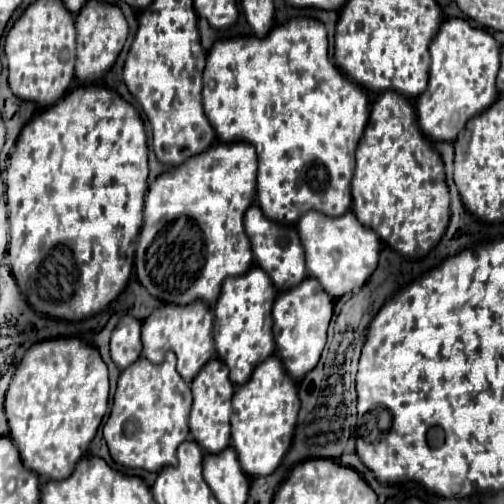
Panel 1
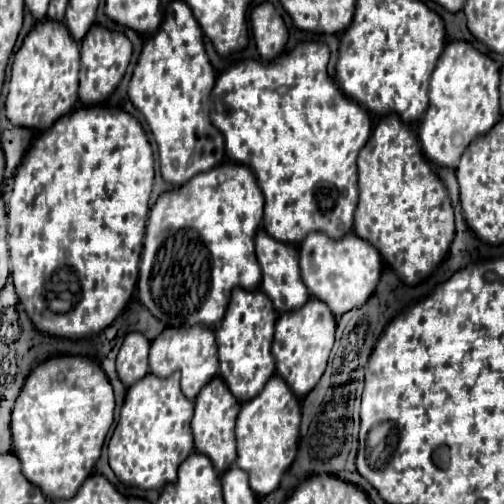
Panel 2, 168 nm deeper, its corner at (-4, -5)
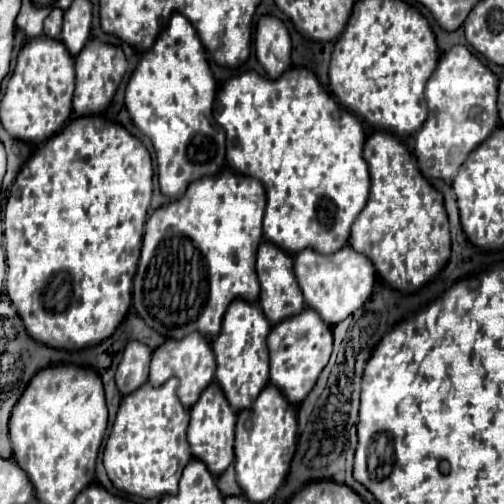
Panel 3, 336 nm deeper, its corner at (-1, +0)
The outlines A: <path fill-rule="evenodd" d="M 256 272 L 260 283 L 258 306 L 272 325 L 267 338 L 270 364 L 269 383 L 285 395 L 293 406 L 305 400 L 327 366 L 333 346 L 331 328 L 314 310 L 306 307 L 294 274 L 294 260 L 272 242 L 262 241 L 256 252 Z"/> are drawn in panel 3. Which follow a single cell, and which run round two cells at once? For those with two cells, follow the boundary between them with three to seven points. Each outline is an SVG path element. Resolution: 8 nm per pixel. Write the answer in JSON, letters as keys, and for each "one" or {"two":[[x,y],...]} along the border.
{"A":{"two":[[305,306],[295,316],[287,317],[283,321],[272,325]]}}

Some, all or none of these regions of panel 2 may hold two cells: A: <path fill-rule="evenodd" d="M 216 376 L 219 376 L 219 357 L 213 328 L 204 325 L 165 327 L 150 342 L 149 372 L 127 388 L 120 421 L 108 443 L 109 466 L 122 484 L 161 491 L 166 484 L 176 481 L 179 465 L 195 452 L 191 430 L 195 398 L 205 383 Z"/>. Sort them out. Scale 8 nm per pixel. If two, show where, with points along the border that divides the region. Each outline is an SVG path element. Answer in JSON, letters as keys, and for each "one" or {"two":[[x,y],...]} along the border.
{"A":{"two":[[148,372],[165,377],[176,370],[180,374],[180,389],[189,398],[194,400]]}}

